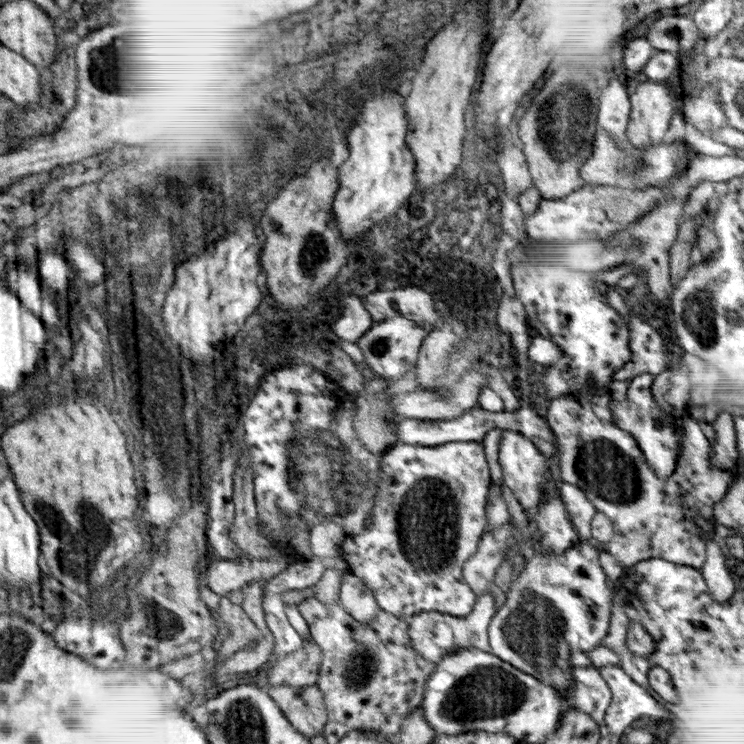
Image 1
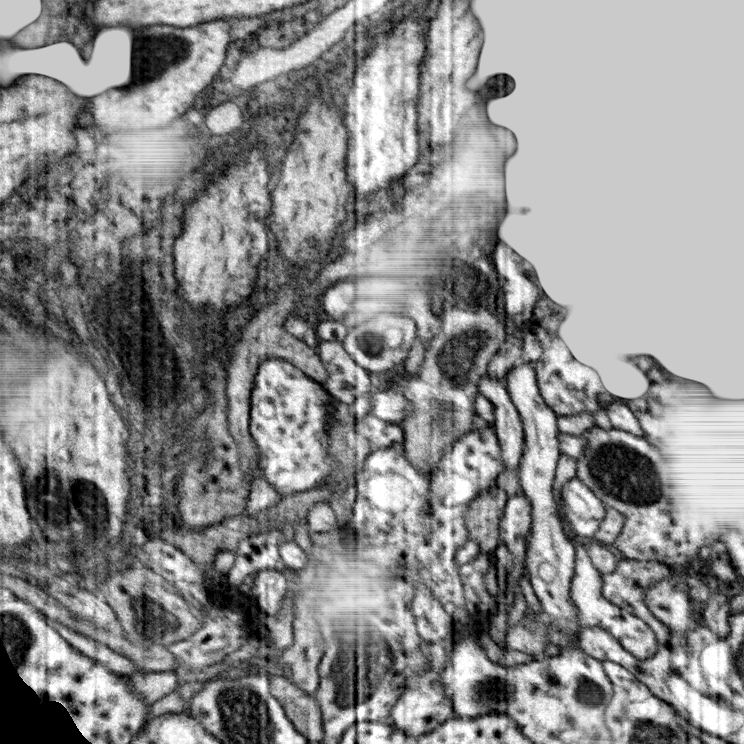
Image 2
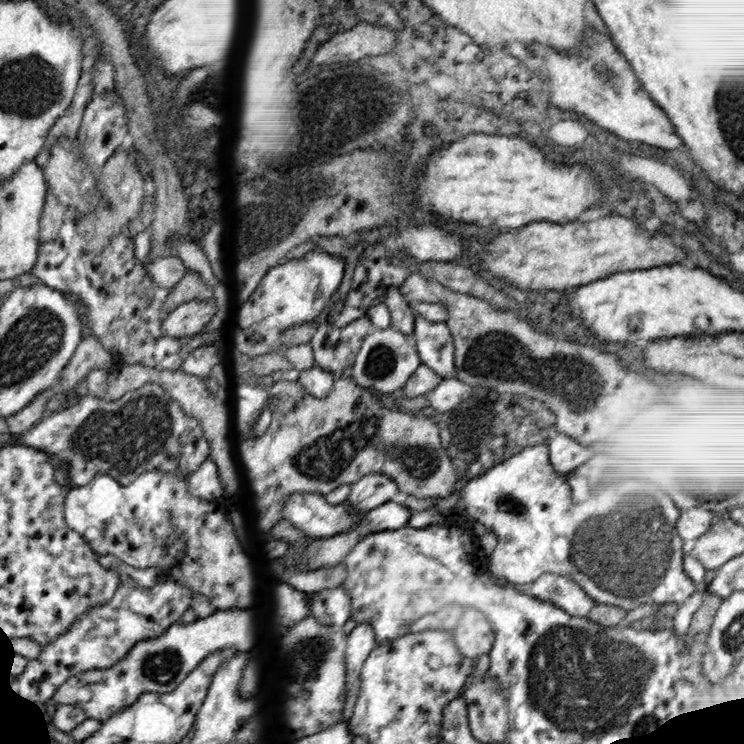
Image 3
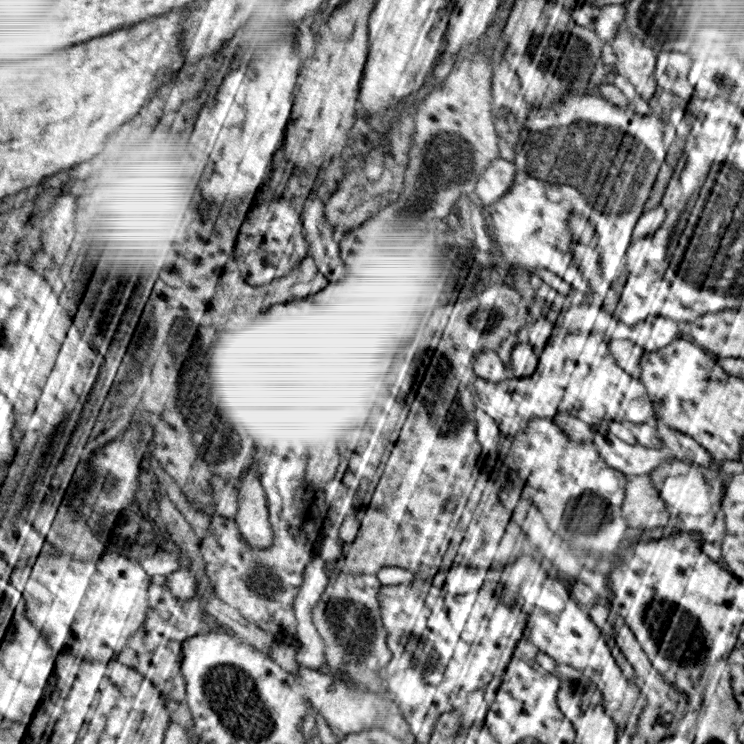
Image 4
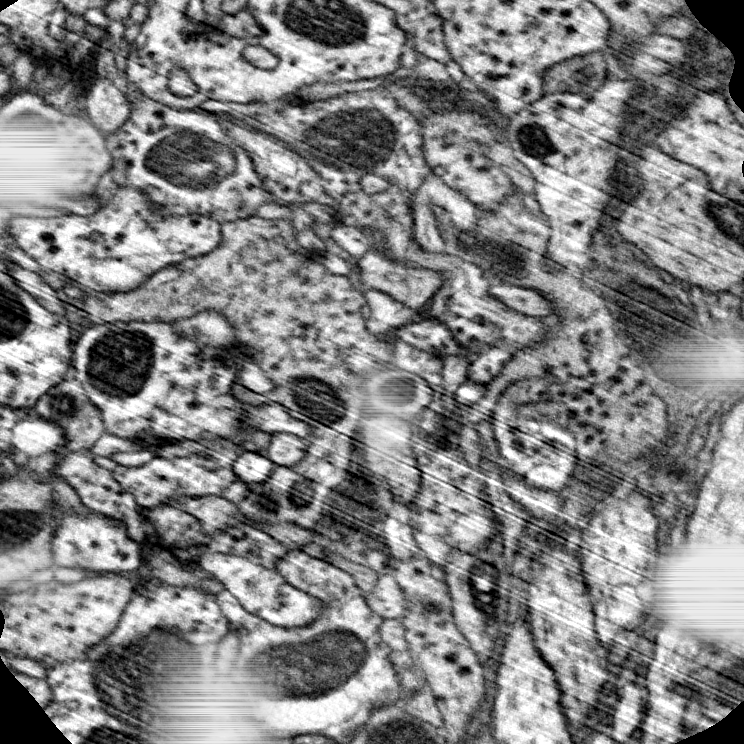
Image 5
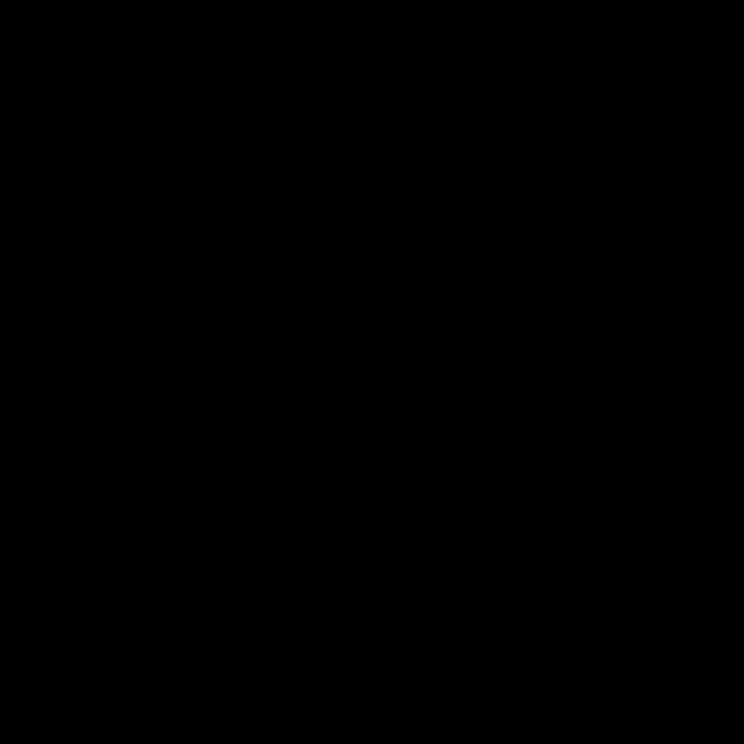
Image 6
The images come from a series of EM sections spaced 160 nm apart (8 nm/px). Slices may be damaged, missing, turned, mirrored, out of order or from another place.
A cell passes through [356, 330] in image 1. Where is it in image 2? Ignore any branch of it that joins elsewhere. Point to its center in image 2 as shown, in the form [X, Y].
[337, 300]

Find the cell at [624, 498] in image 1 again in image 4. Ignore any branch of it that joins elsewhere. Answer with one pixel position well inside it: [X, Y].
[693, 494]

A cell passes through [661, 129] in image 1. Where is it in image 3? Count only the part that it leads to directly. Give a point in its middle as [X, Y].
[726, 538]

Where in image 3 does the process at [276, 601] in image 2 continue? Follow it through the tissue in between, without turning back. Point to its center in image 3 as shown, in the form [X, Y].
[189, 317]

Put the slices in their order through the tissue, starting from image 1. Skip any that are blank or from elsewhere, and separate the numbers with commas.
1, 2, 3, 4, 5

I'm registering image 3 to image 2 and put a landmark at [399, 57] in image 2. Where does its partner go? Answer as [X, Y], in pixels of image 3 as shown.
[673, 305]

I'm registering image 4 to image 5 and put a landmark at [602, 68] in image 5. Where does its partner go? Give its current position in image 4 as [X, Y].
[16, 508]

